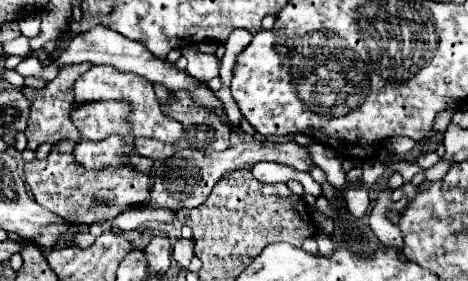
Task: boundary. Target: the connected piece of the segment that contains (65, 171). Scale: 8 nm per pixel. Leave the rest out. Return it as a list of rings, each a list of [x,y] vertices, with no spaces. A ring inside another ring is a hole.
[[[59,143],[53,145],[53,151],[47,159],[33,159],[25,163],[25,181],[31,187],[35,201],[53,211],[59,217],[69,219],[71,223],[95,223],[113,219],[121,211],[131,205],[145,203],[151,191],[151,177],[145,173],[137,173],[135,169],[107,169],[91,173],[77,165],[67,151],[59,151]]]

